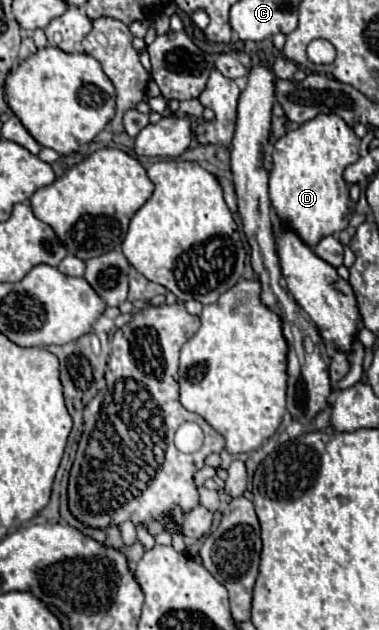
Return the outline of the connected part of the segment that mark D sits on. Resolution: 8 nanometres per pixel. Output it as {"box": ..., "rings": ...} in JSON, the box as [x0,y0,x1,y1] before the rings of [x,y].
{"box":[270,113,360,247],"rings":[[[322,113],[294,131],[286,131],[272,151],[274,169],[270,171],[270,201],[278,221],[292,227],[310,247],[324,235],[338,235],[348,227],[350,205],[344,169],[360,155],[360,139],[346,121],[334,113]]]}

